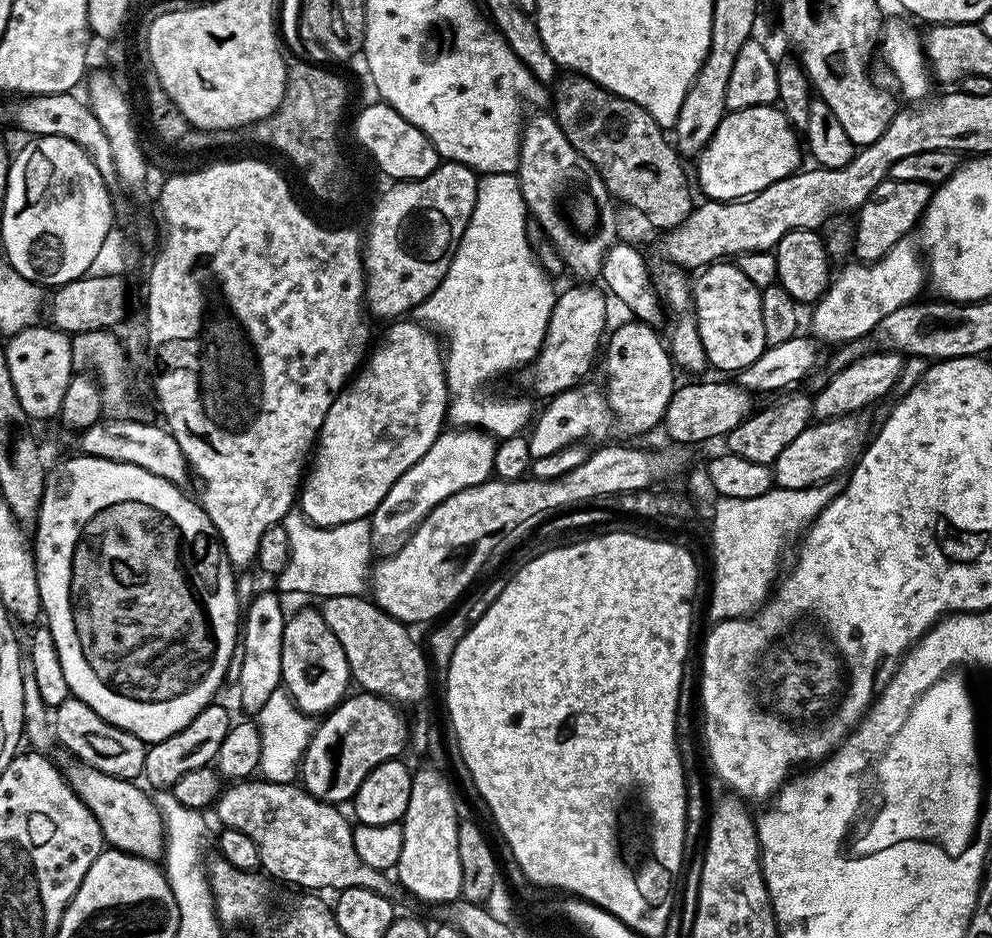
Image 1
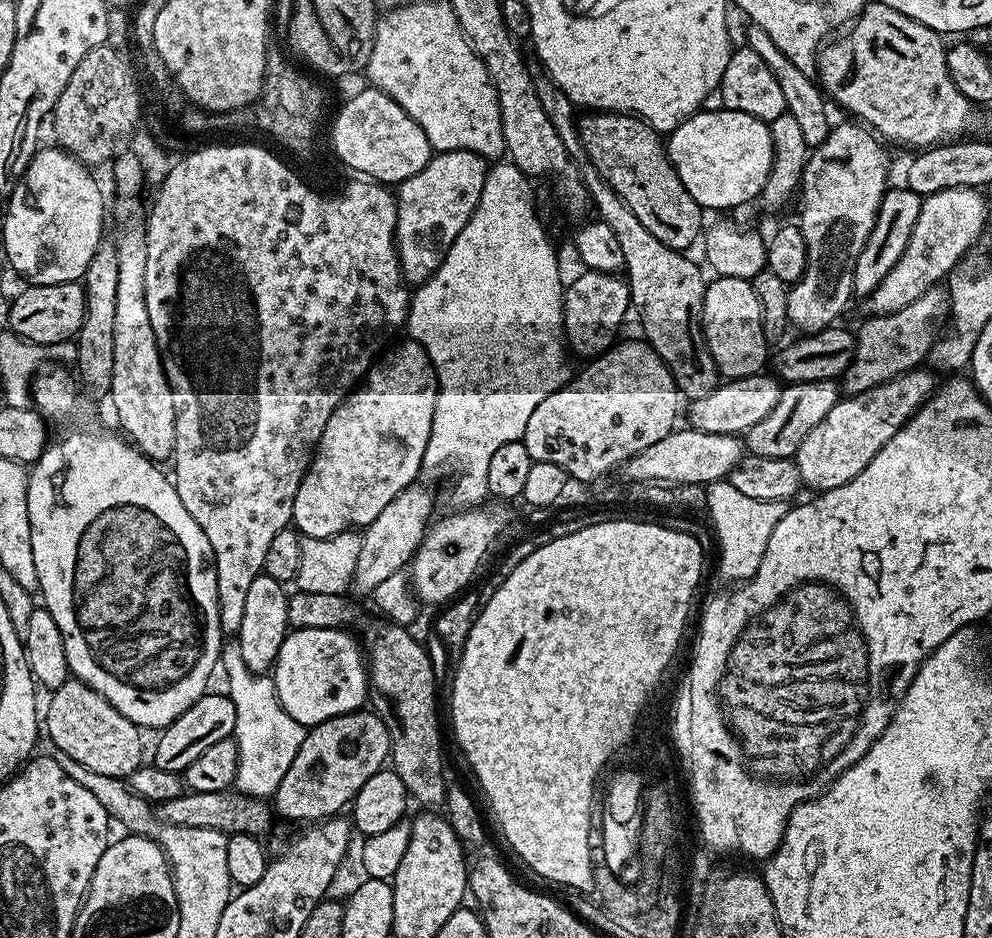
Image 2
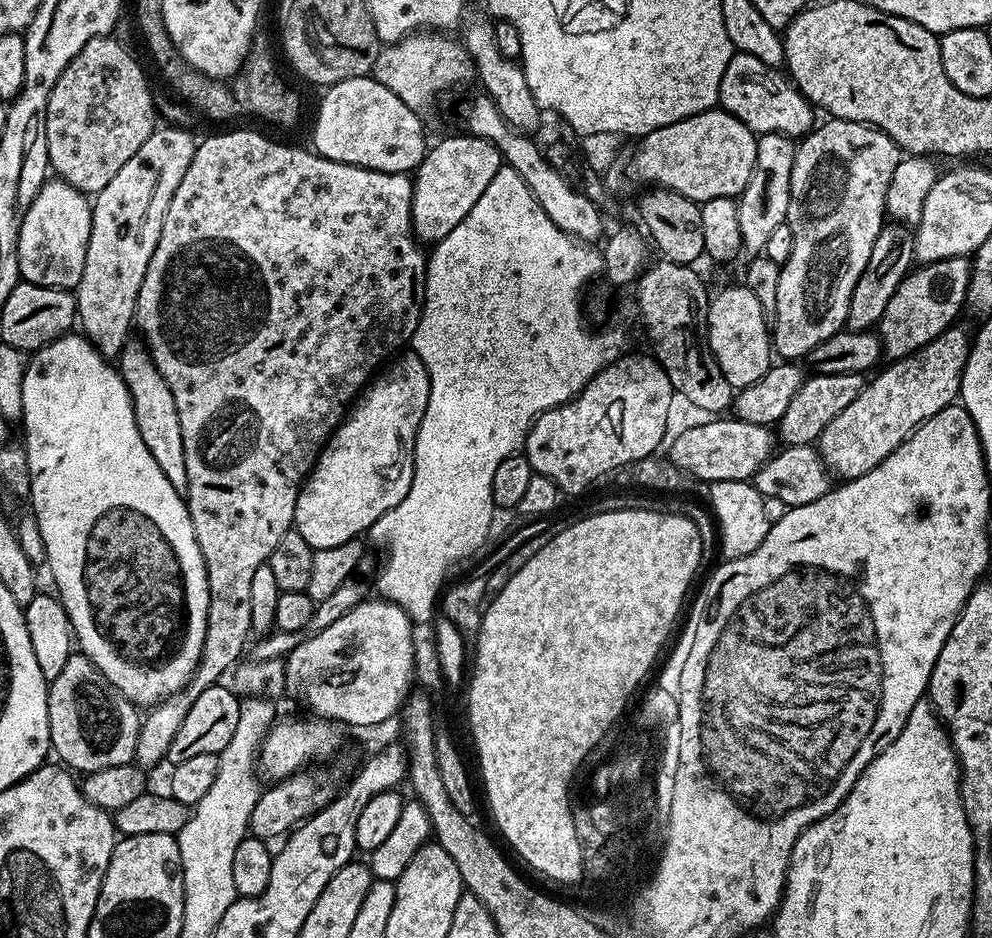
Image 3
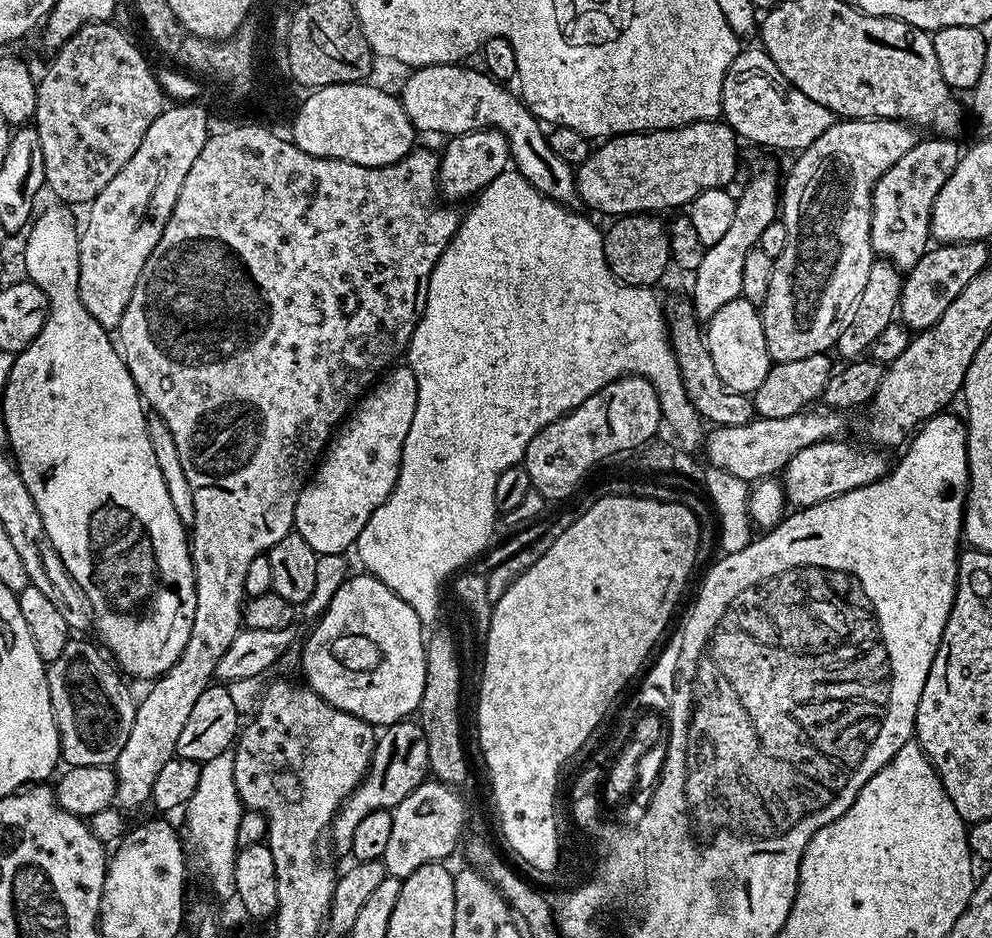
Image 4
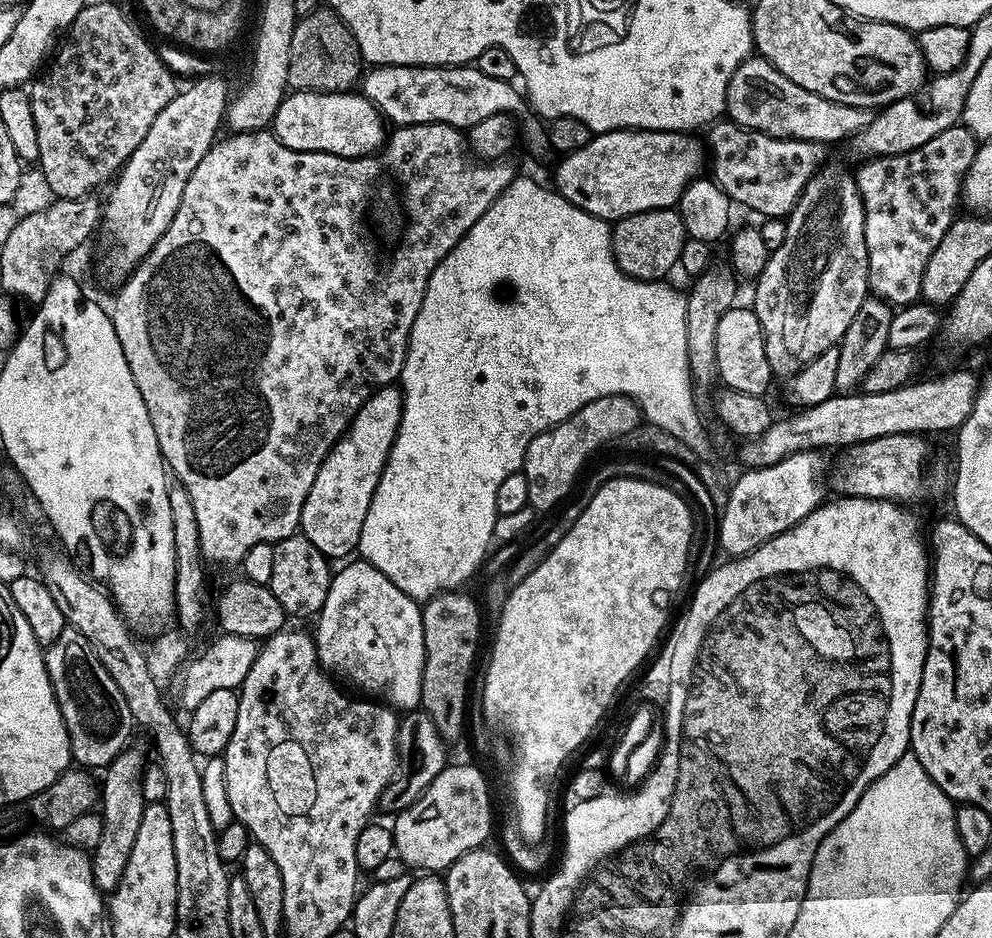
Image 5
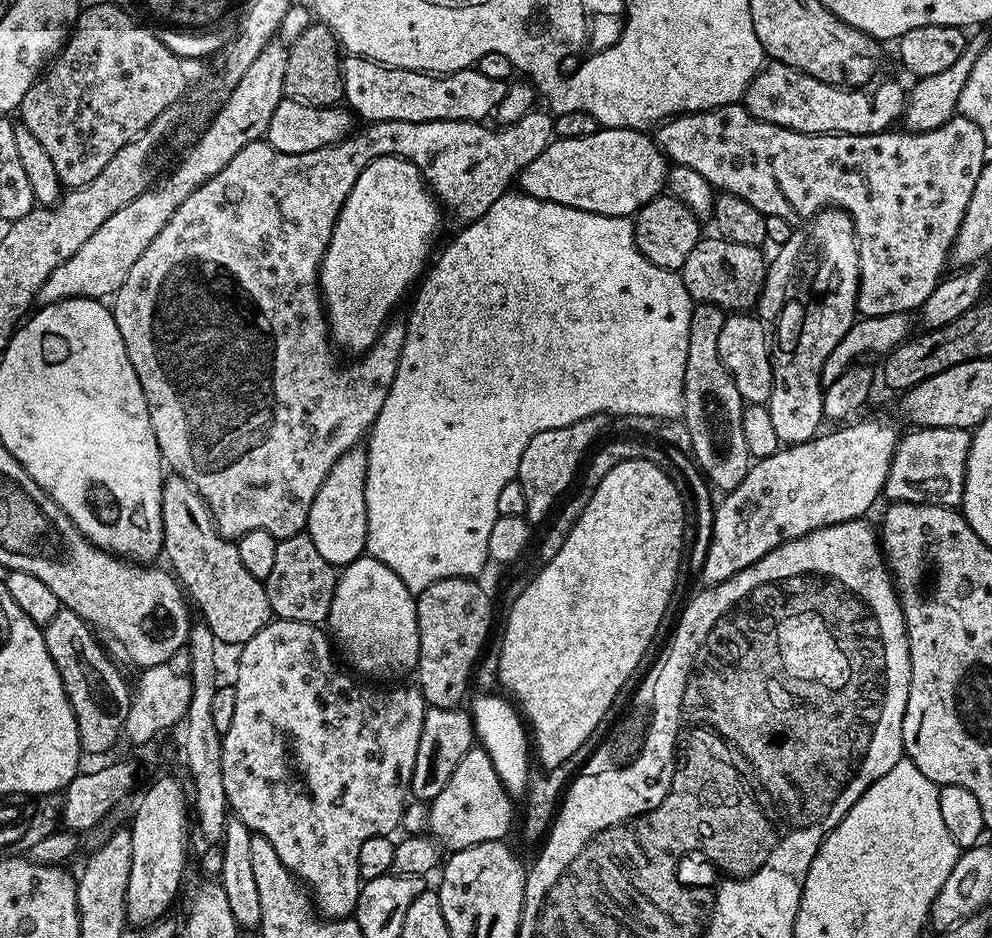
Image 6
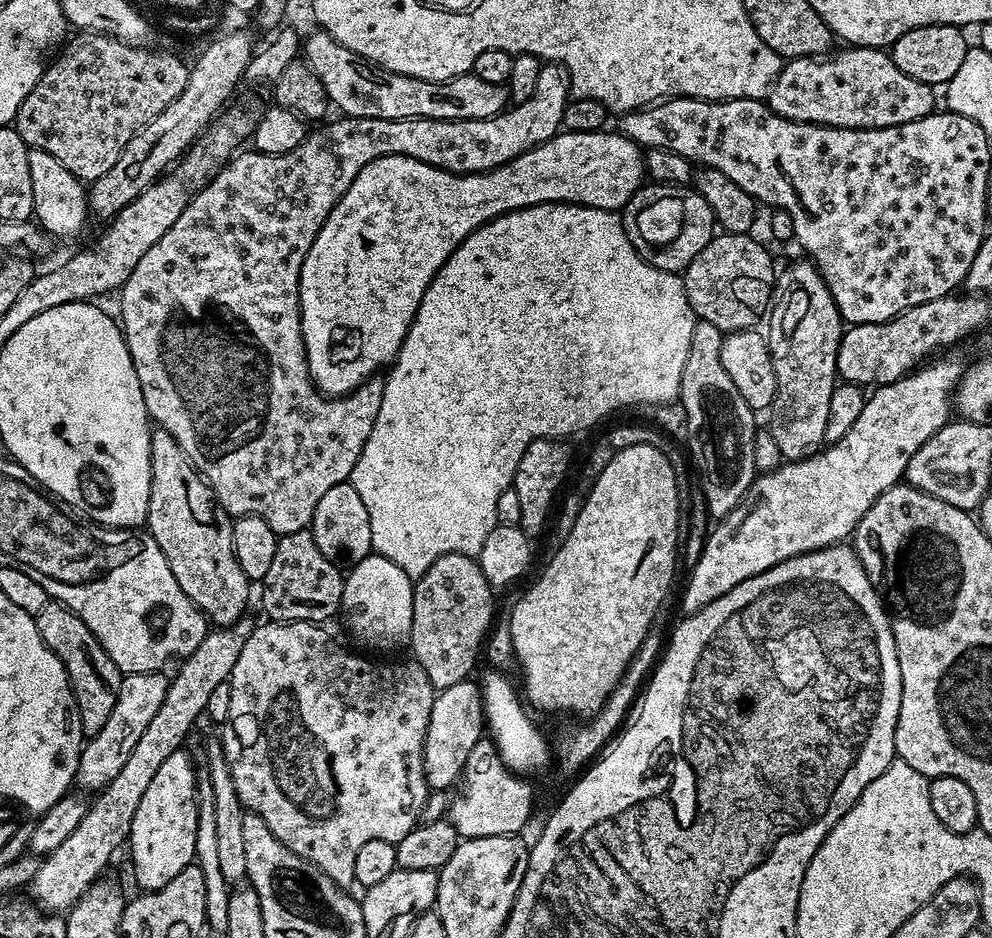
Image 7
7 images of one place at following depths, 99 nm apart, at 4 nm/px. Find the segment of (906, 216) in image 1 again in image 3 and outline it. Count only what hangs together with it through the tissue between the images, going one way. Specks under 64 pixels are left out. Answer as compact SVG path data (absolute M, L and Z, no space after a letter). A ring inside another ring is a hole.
M895 222L885 223L884 229L874 238L874 250L870 250L870 259L866 262L866 270L862 270L862 278L854 286L854 294L850 294L850 310L847 327L853 332L866 332L875 329L880 323L882 314L886 314L886 306L890 298L904 281L904 277L914 267L916 241L909 225Z

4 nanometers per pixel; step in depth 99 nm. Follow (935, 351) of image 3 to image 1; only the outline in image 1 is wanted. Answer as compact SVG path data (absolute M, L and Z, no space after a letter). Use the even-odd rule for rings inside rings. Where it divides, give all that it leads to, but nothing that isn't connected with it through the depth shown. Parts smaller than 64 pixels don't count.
M851 412L833 420L816 420L808 425L782 454L770 465L775 487L786 490L812 488L816 484L827 484L837 479L836 475L847 473L860 458L869 439L868 420L865 413Z

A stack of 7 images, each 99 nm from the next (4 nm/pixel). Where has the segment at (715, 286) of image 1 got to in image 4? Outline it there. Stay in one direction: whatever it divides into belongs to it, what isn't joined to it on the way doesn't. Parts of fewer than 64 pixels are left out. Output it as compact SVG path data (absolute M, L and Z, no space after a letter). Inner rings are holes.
M743 298L726 302L726 306L722 306L714 318L706 321L706 339L710 358L714 358L714 367L722 382L726 382L726 386L735 392L755 394L774 363L766 346L761 309Z

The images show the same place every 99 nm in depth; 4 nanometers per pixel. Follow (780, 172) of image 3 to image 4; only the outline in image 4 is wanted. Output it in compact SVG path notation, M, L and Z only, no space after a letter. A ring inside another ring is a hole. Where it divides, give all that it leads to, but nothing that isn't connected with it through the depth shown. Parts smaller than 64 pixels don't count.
M764 168L761 172L756 172L748 180L748 185L741 192L738 192L736 209L734 210L734 222L730 230L726 230L726 235L714 242L714 246L705 248L702 254L702 263L696 267L696 271L691 273L692 309L702 322L714 318L726 302L734 302L741 299L742 290L742 266L746 262L746 254L750 254L752 248L759 245L762 238L762 230L770 226L770 222L778 219L778 213L782 208L782 180L772 168Z

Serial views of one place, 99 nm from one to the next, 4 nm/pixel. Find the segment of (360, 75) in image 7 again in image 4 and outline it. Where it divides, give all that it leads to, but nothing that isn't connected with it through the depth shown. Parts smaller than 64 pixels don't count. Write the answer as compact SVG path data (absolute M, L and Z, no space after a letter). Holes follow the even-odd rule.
M463 63L431 64L407 73L409 76L398 91L398 99L417 133L441 132L444 138L451 138L477 132L480 128L497 128L508 139L510 160L515 171L522 173L526 182L546 198L563 204L565 208L575 209L581 199L576 189L573 165L562 162L562 158L550 150L541 121L513 89L512 92L508 89L511 87L495 80L479 67L464 67L468 66Z

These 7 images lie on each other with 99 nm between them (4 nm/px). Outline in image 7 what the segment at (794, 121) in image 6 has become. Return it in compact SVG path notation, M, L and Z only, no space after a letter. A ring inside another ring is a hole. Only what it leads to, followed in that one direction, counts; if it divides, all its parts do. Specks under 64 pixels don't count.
M848 46L845 52L833 51L818 56L798 56L781 67L778 78L768 92L766 102L782 118L803 124L825 124L831 128L889 128L929 116L937 107L933 85L918 82L894 66L891 55L879 48Z

